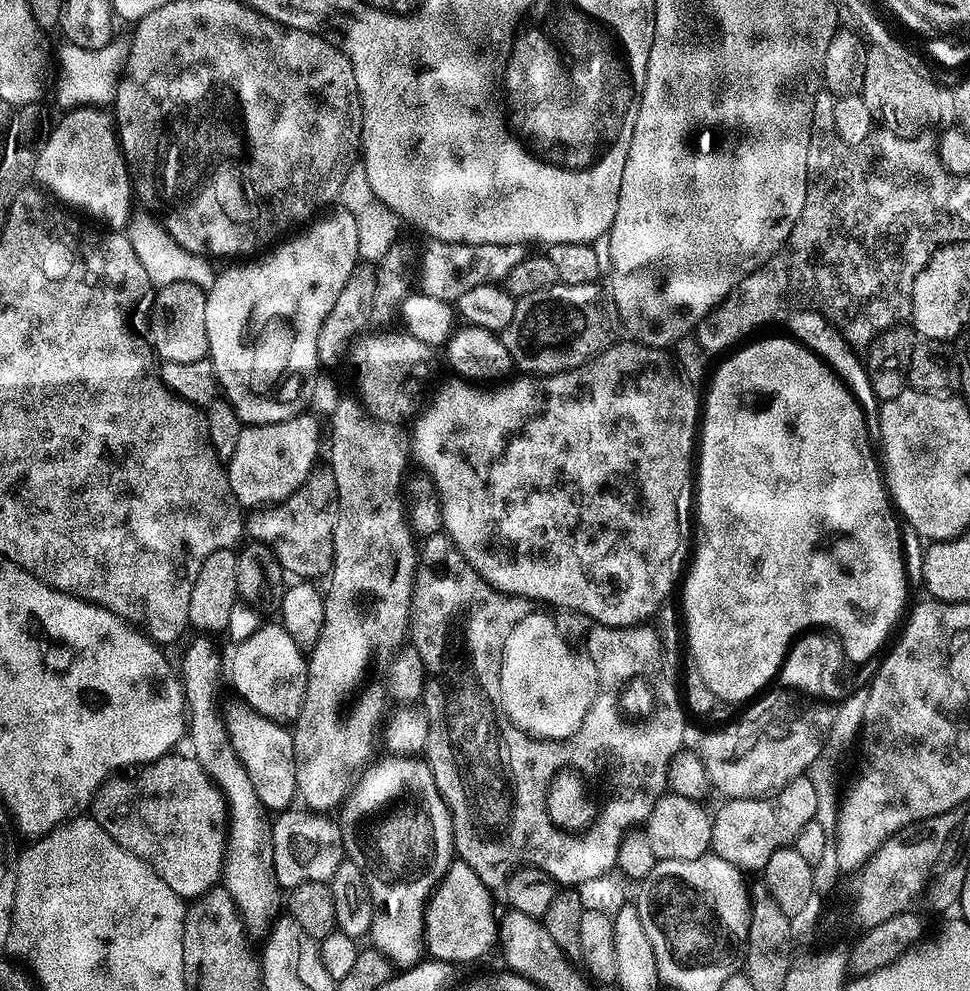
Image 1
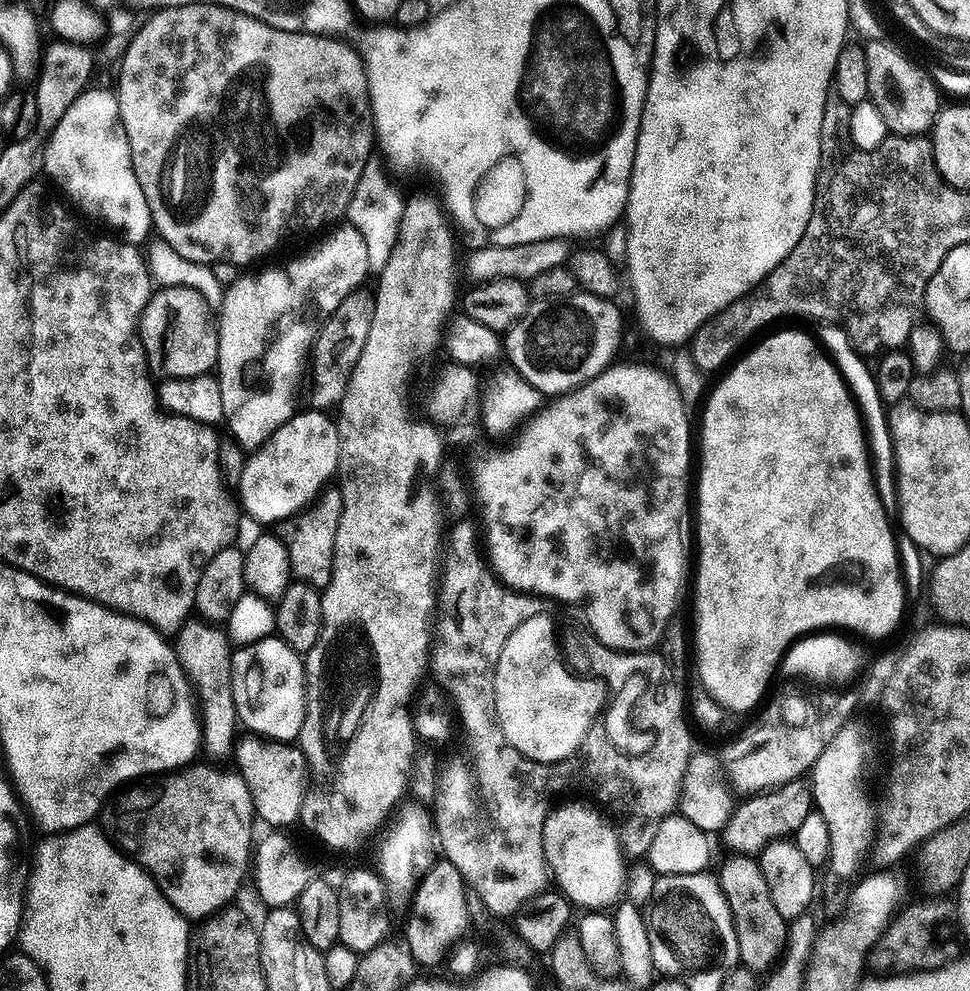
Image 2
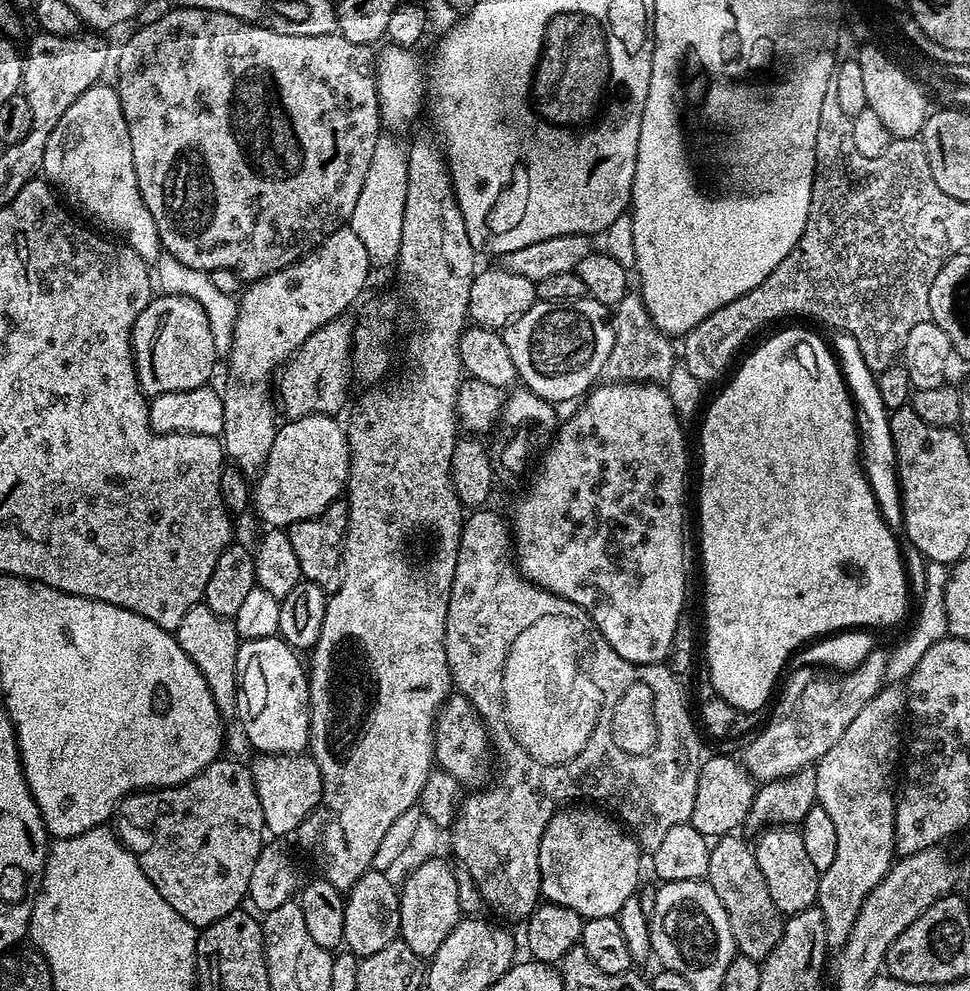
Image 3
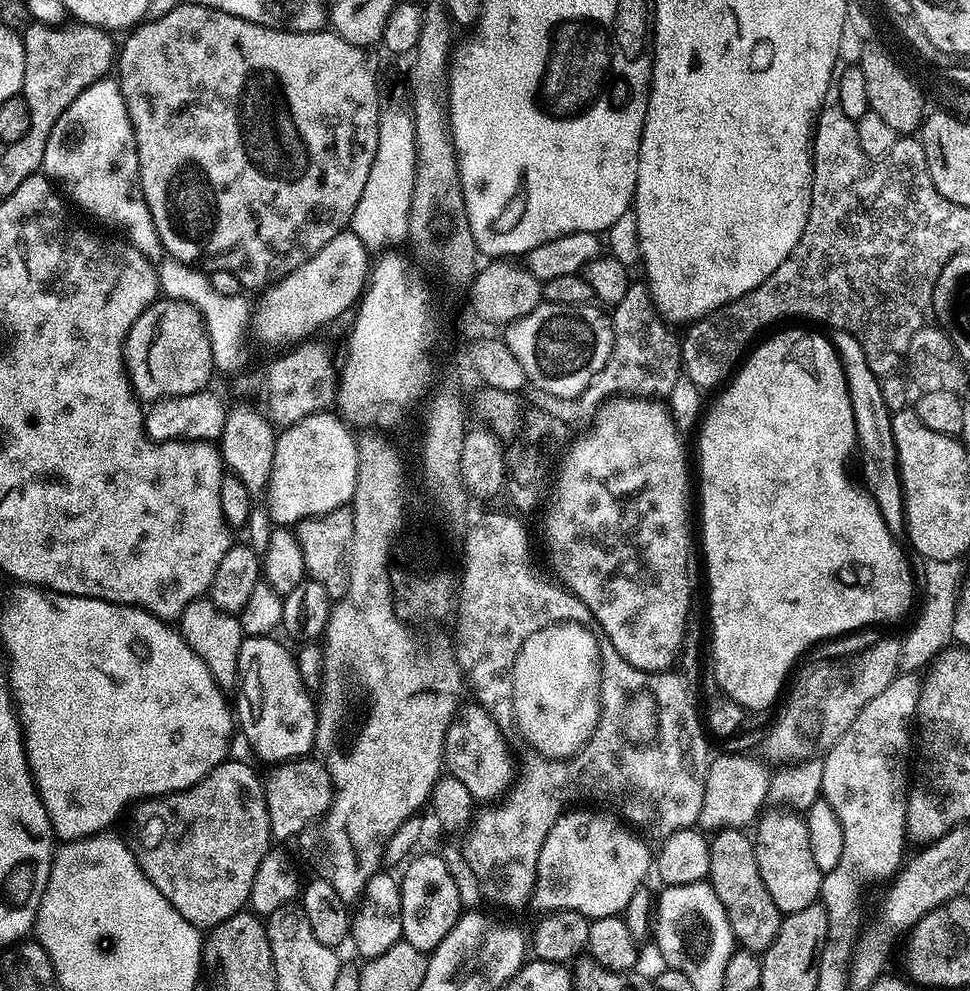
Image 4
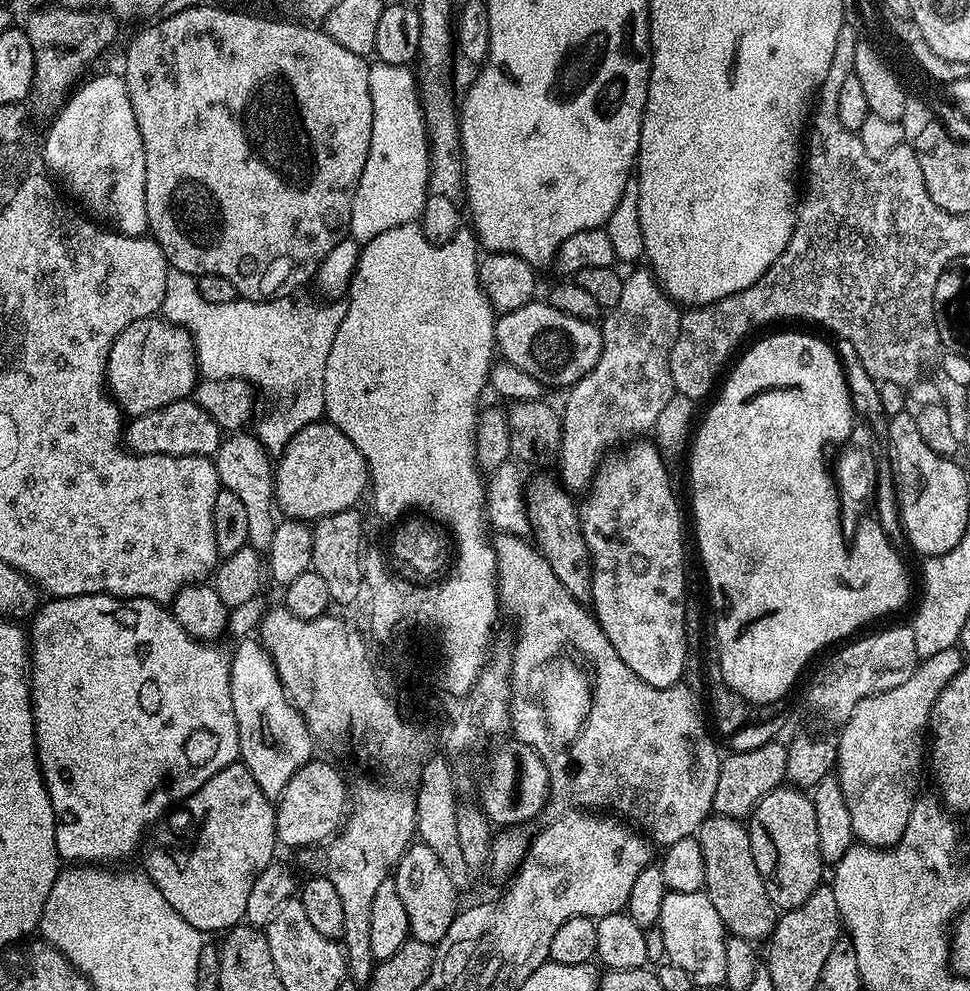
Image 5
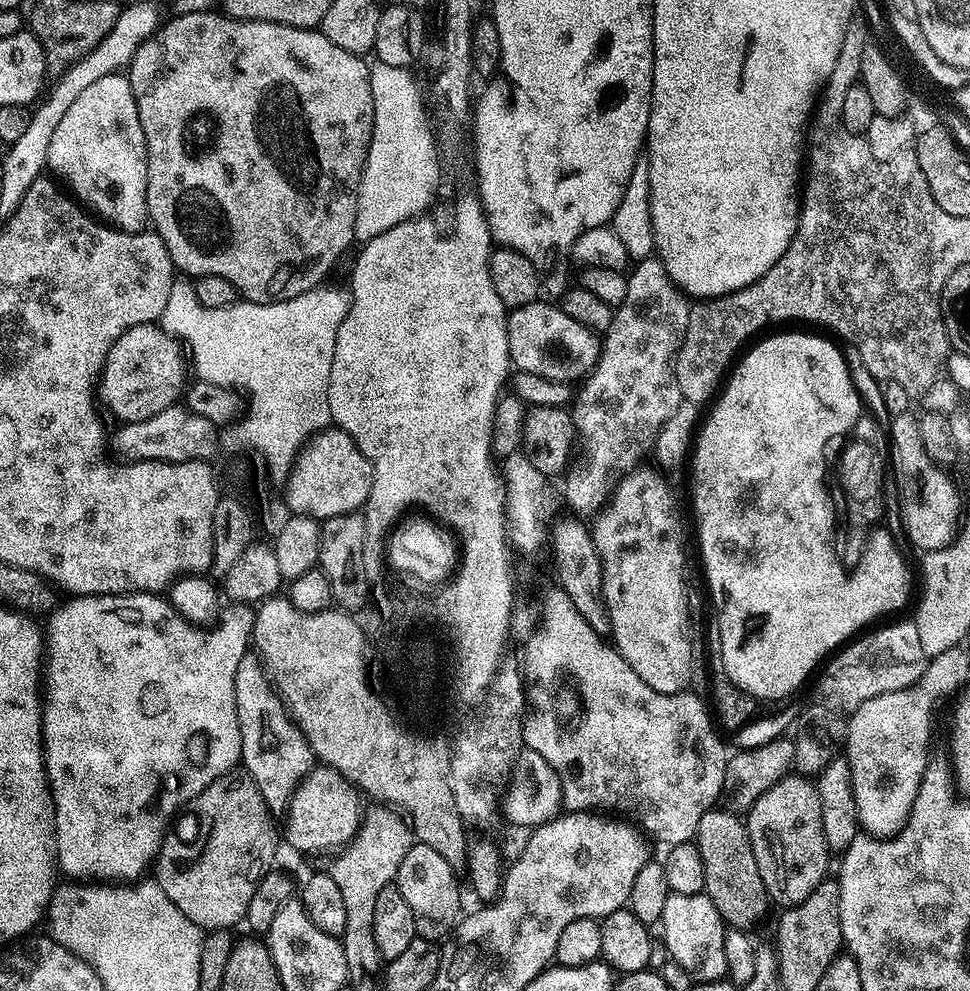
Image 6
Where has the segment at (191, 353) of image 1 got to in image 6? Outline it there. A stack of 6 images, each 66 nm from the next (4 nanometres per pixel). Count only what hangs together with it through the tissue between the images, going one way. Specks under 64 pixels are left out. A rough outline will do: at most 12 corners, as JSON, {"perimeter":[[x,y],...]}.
{"perimeter":[[156,324],[110,346],[101,400],[125,424],[173,407],[181,345]]}

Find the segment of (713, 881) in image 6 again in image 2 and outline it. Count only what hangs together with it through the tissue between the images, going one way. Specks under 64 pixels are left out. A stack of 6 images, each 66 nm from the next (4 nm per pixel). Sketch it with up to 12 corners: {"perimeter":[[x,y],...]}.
{"perimeter":[[759,859],[718,871],[739,963],[764,974],[788,946]]}

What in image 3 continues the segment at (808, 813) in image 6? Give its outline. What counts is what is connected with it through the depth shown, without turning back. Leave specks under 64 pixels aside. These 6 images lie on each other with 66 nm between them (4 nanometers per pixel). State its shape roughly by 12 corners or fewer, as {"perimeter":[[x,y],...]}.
{"perimeter":[[799,831],[754,844],[758,870],[785,917],[813,907],[820,871]]}

